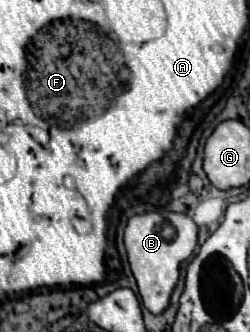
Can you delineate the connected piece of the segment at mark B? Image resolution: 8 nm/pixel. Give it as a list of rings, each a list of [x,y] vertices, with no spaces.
[[[145,213],[129,219],[125,227],[125,249],[141,301],[151,313],[157,315],[169,307],[171,293],[179,281],[181,263],[189,259],[197,247],[197,231],[195,221],[183,213]]]

